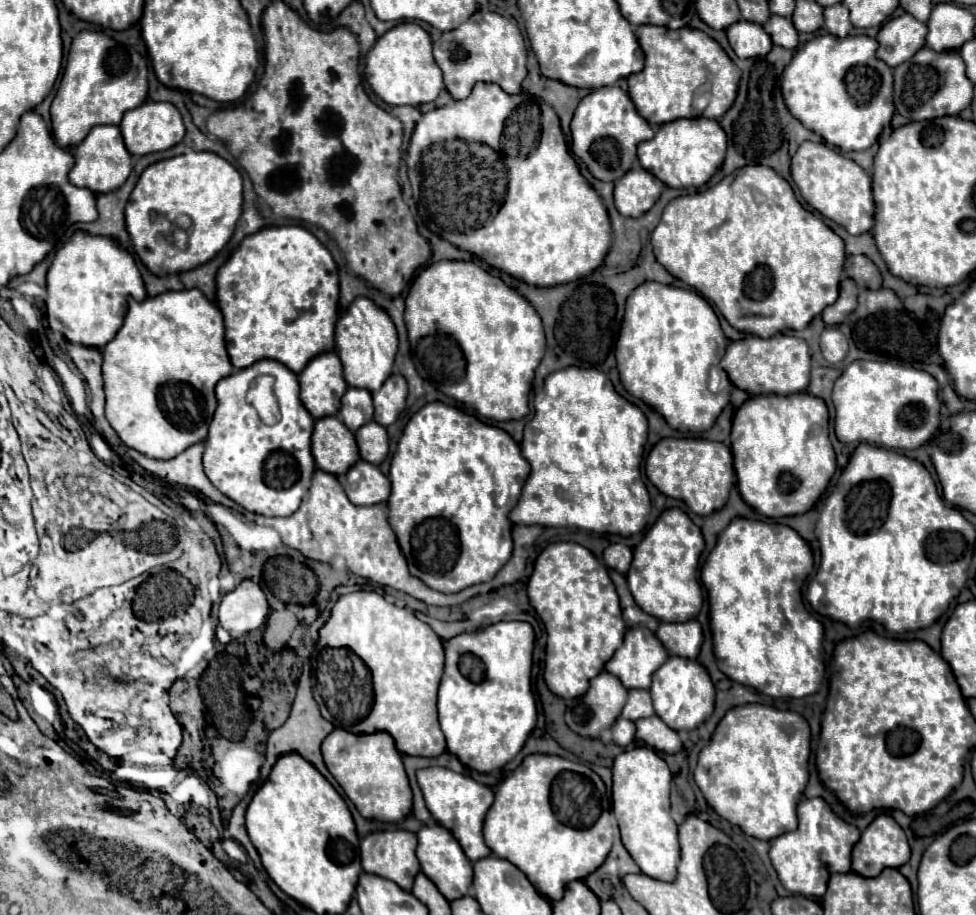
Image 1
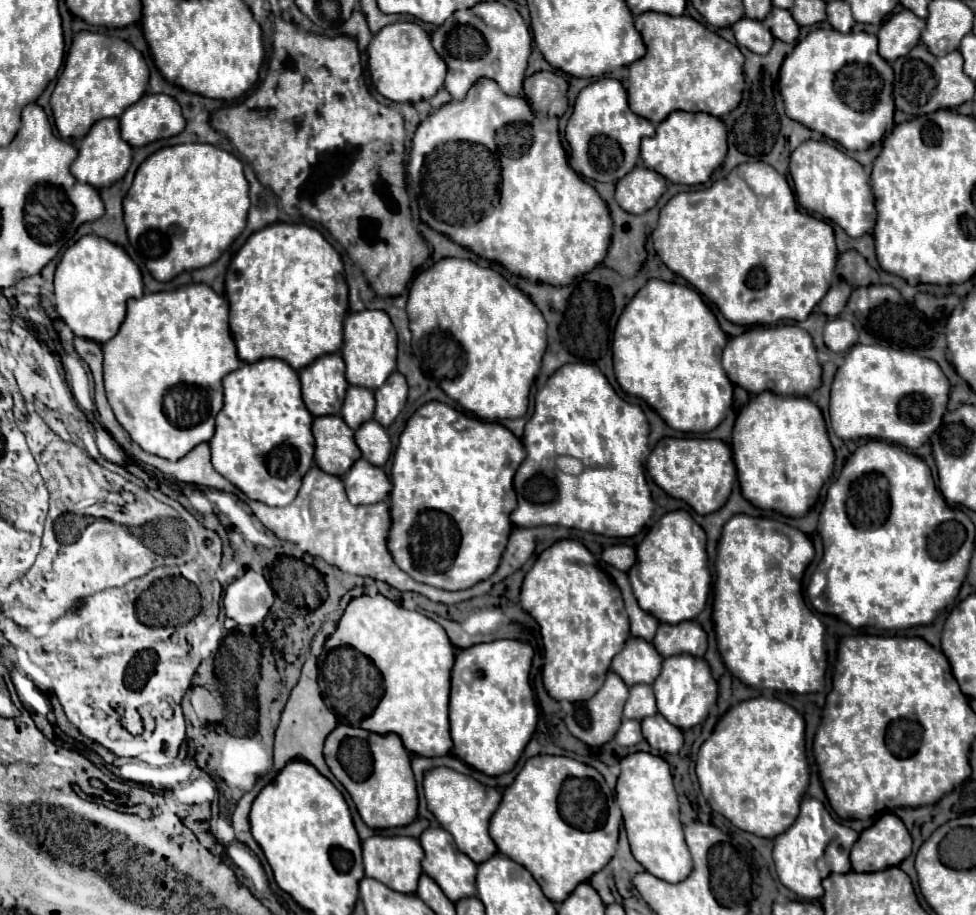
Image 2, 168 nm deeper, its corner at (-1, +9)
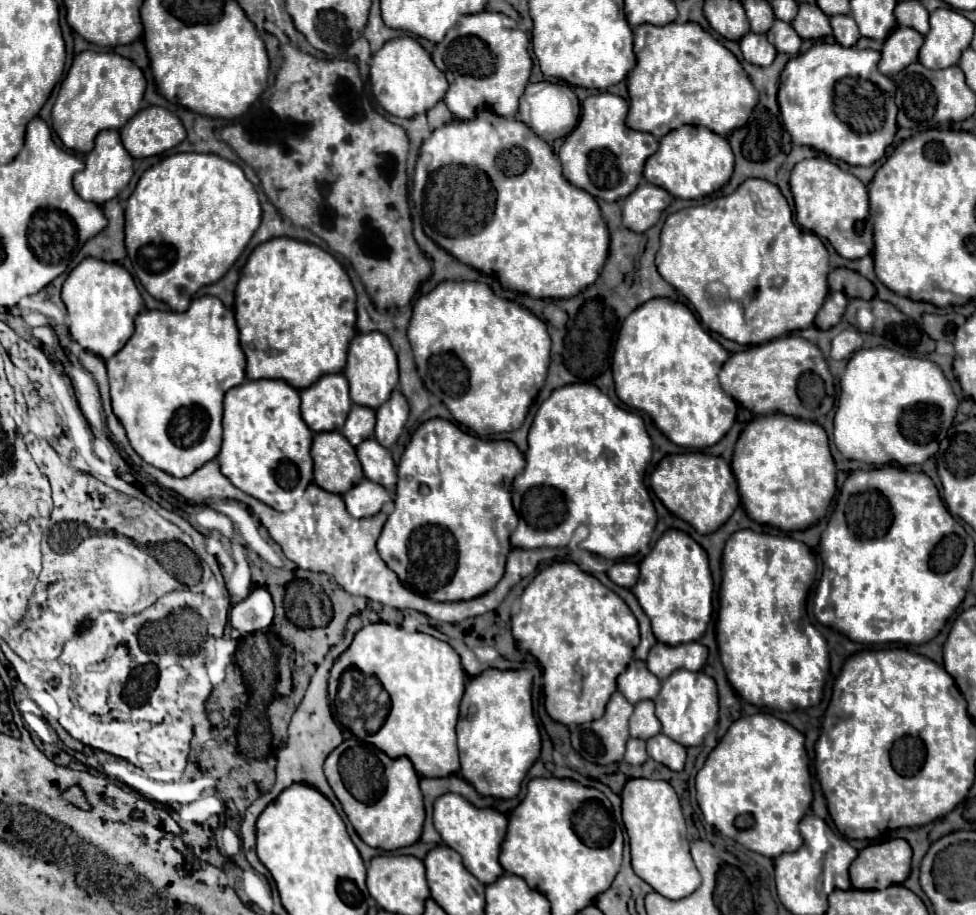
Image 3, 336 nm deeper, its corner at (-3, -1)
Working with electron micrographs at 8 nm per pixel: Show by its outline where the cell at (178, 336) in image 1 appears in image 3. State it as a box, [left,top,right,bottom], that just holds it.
[106,295,246,477]

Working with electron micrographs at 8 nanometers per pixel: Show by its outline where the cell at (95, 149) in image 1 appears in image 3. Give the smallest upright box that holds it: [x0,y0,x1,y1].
[74,131,132,205]

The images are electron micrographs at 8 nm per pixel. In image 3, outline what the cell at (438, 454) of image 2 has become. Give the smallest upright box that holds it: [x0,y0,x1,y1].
[378,419,524,601]

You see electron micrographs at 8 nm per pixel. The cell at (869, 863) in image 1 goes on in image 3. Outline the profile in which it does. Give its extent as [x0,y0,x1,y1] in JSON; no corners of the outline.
[850,839,912,889]

